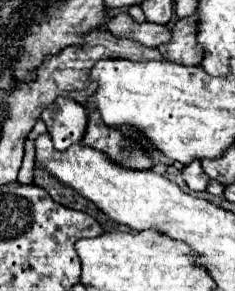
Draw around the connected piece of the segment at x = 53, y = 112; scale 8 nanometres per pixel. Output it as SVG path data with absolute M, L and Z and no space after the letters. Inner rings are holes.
M58 98L42 112L42 122L52 136L52 142L58 150L66 150L68 146L82 140L88 116L86 110L68 98Z

